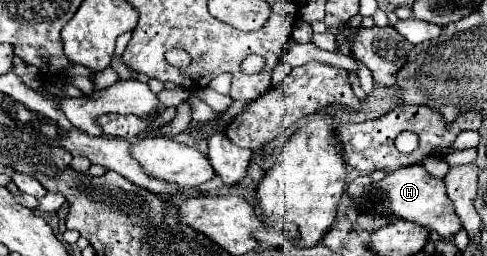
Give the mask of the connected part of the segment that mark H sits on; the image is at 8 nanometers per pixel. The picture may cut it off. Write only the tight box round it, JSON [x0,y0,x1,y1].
[371,164,461,240]

